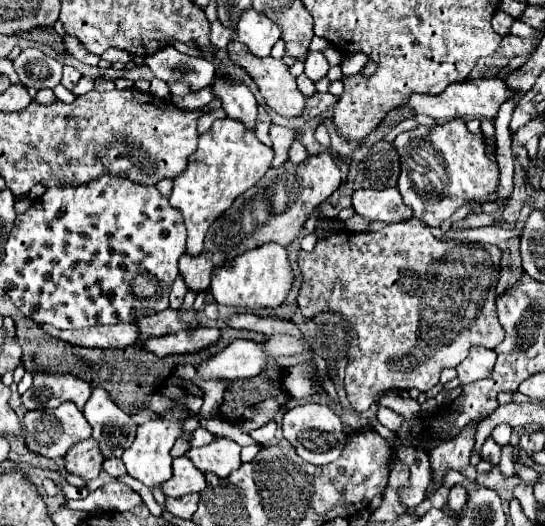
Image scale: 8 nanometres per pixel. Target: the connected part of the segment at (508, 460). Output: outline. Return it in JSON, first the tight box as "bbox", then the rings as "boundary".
{"bbox":[498,445,514,475],"boundary":[[[504,445],[502,447],[502,459],[500,459],[500,463],[498,463],[498,467],[500,467],[500,471],[502,471],[502,475],[514,475],[514,463],[512,463],[512,453],[514,453],[514,445]]]}

